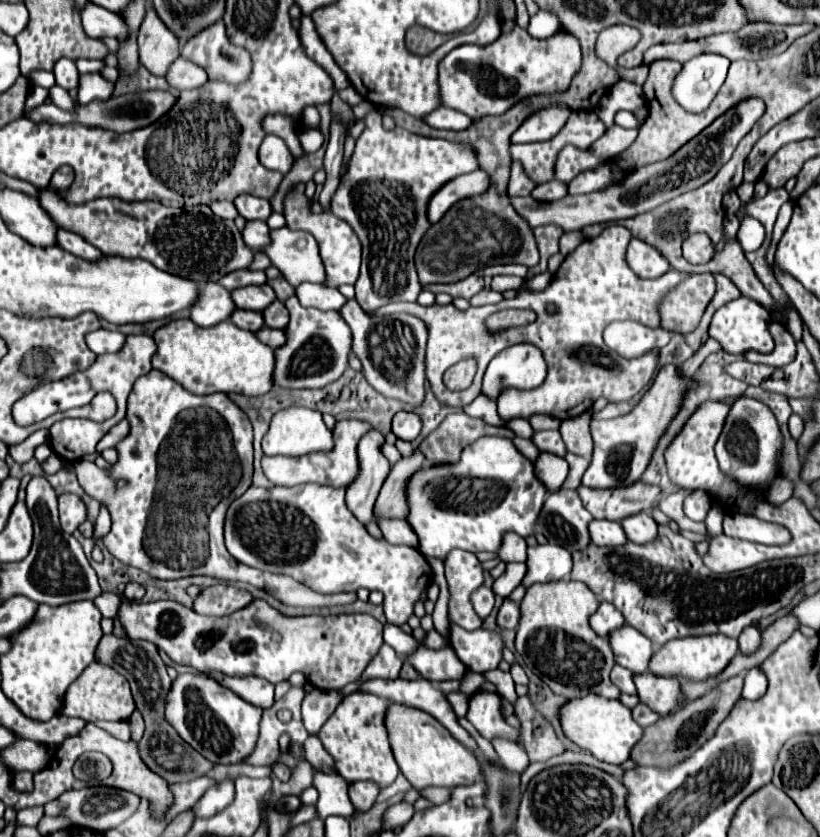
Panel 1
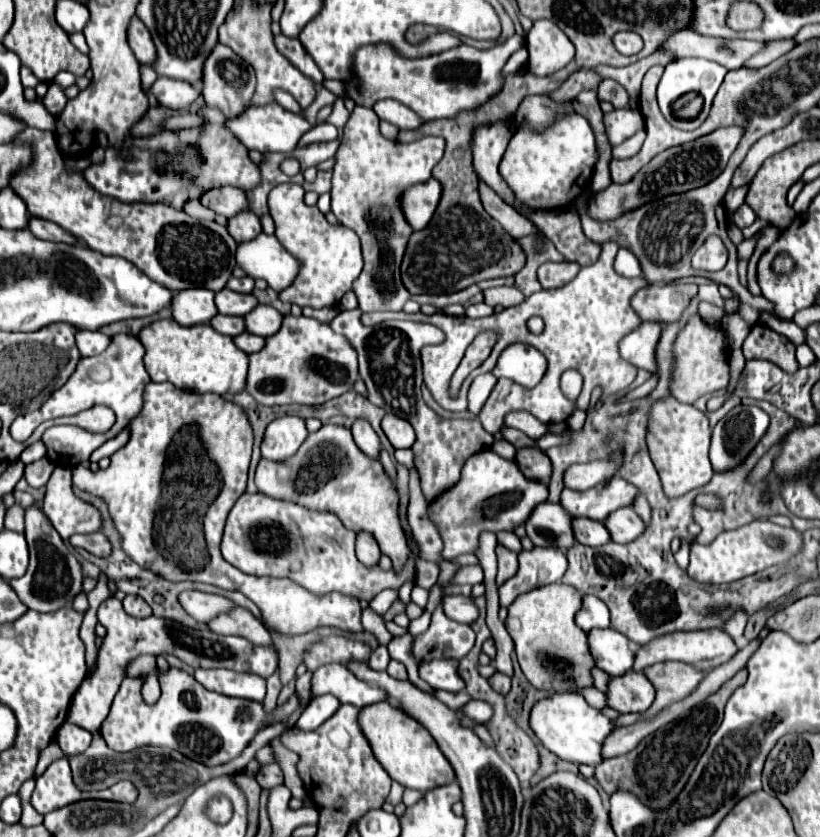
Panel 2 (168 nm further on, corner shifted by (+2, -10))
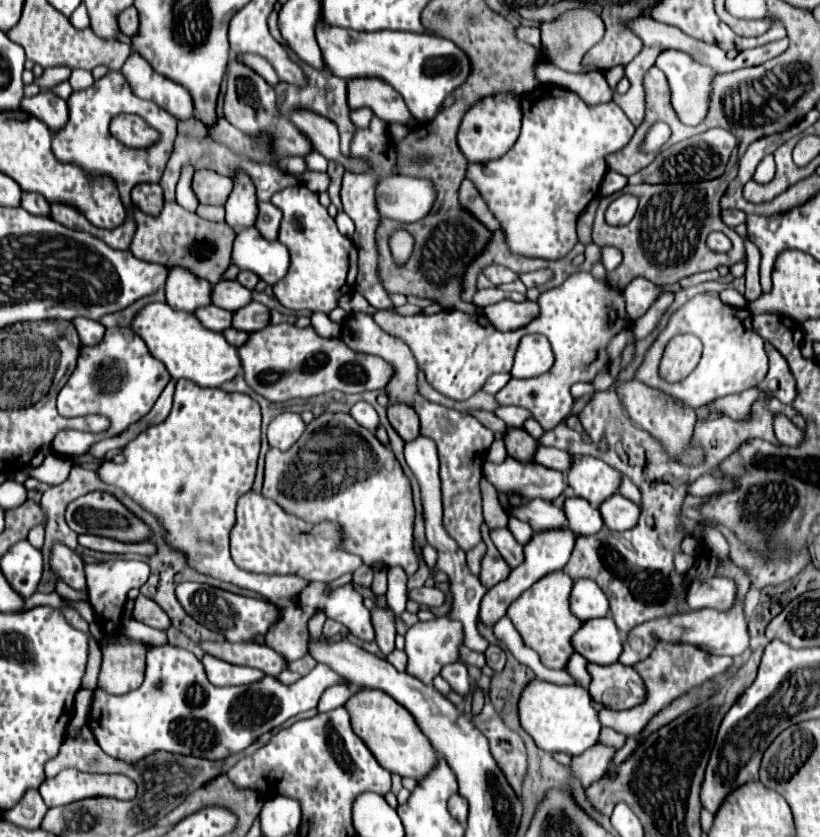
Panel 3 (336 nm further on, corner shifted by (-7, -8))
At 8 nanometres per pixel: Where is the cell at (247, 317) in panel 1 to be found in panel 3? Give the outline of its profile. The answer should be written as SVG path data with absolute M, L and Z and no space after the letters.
M214 304L206 306L206 308L198 308L196 318L210 330L214 332L224 332L226 328L232 328L230 320L232 320L232 312L230 310L222 310Z

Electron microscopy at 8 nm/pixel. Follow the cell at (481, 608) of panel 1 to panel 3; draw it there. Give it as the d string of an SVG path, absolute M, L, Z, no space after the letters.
M422 586L418 590L412 590L408 598L416 600L418 604L424 604L424 606L440 606L440 604L446 602L446 594L440 588L436 588L436 586L434 588Z

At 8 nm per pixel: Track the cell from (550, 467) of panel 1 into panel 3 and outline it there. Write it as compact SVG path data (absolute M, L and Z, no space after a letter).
M508 428L508 432L504 434L504 442L508 448L508 456L516 458L518 462L534 462L538 440L534 440L526 430Z

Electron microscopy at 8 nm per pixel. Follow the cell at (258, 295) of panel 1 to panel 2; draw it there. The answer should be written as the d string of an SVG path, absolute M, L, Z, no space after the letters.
M225 288L215 294L215 306L221 314L245 316L249 314L249 310L253 310L253 306L257 306L257 300L253 294L239 294L239 292Z

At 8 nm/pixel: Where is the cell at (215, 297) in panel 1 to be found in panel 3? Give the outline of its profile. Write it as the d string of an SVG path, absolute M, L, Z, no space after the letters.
M172 268L170 274L168 274L168 280L166 280L166 300L174 310L182 310L182 312L194 314L198 308L212 304L212 284L202 280L202 278L192 276L184 268Z

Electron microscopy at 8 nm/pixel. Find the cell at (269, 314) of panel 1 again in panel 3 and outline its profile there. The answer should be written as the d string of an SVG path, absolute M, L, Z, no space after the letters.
M250 302L248 306L234 312L232 326L244 332L256 332L270 324L270 308L260 302Z

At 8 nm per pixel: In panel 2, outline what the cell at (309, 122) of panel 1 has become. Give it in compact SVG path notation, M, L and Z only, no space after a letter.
M275 90L275 94L273 94L273 98L275 98L275 102L277 104L281 104L283 108L287 108L287 110L291 110L291 112L301 112L301 106L295 102L295 98L293 96L289 96L287 92L283 92L283 90Z

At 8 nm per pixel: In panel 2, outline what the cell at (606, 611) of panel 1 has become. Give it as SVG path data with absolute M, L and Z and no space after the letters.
M585 594L581 610L575 614L575 622L583 632L591 628L609 628L609 610L597 596Z

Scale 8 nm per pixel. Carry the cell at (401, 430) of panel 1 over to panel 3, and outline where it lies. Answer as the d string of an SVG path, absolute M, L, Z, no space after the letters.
M406 404L388 406L388 420L404 442L410 442L420 436L420 420L410 406Z

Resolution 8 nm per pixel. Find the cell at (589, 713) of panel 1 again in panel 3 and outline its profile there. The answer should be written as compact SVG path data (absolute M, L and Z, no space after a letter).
M534 680L524 688L518 710L522 728L546 752L580 756L582 752L586 752L586 748L592 748L598 742L602 730L598 712L592 708L590 692L582 686L558 686L544 680Z

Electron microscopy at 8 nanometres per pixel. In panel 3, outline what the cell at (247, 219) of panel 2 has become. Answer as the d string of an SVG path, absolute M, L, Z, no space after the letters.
M246 174L236 176L234 190L226 202L226 222L236 228L250 228L256 224L258 218L258 200L254 194L252 182L246 178Z

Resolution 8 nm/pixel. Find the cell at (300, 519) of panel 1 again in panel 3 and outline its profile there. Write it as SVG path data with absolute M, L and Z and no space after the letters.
M246 492L238 500L236 524L230 532L232 560L242 570L262 574L298 574L306 580L322 582L334 582L362 566L362 558L346 552L342 542L344 532L340 524L328 520L320 524L298 520L298 516L290 516L284 508L274 504L274 500L256 492Z

